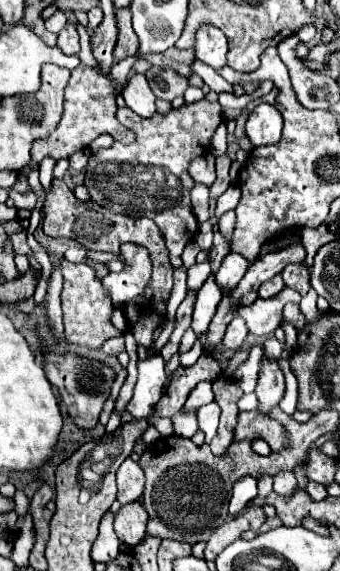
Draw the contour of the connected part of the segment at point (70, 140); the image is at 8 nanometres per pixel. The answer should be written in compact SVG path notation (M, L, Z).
M80 64L78 68L72 70L70 82L66 86L64 116L62 116L60 124L56 126L56 130L50 136L46 136L46 140L36 140L32 144L32 162L30 162L30 166L22 168L22 172L28 174L46 156L50 156L54 160L70 158L74 152L88 148L88 144L100 134L110 134L114 140L124 142L124 144L134 142L134 132L130 132L128 128L122 128L122 124L118 124L116 110L118 110L118 106L116 106L116 94L112 88L112 78L108 74L100 74L96 68L88 68L88 66Z

